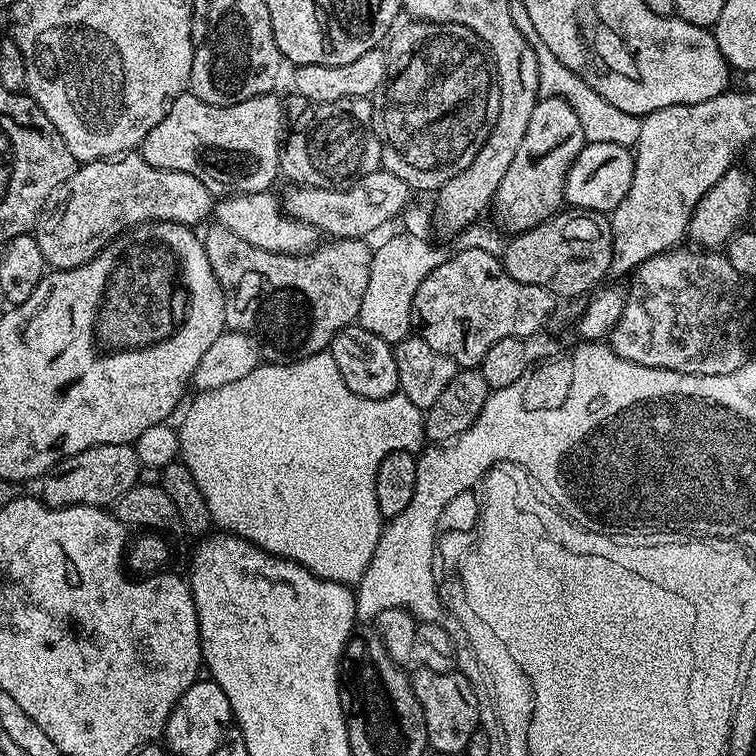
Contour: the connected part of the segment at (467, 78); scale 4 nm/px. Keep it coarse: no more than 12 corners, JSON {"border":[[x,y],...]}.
{"border":[[408,22],[372,110],[383,171],[439,190],[490,138],[488,46]]}

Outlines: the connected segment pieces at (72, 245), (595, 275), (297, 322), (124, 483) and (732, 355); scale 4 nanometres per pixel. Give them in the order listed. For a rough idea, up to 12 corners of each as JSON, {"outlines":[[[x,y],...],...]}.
{"outlines":[[[139,154],[89,160],[46,198],[49,269],[137,224],[203,225],[212,193]],[[561,210],[505,243],[504,269],[557,298],[608,275],[611,219]],[[209,223],[225,325],[261,361],[325,351],[357,319],[373,249],[291,256]],[[132,444],[59,460],[39,495],[51,508],[107,509],[140,479]],[[720,250],[635,268],[610,347],[638,366],[734,374],[753,285]]]}

